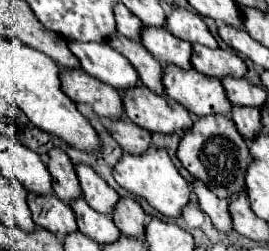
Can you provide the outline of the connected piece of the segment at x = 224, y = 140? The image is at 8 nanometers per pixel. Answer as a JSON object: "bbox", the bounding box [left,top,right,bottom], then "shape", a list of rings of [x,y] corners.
{"bbox":[177,115,251,199],"shape":[[[221,115],[201,117],[193,123],[193,131],[185,131],[177,159],[181,165],[199,181],[203,181],[217,197],[231,199],[233,195],[247,195],[245,191],[245,171],[251,163],[251,153],[245,139],[239,135],[235,123]]]}

